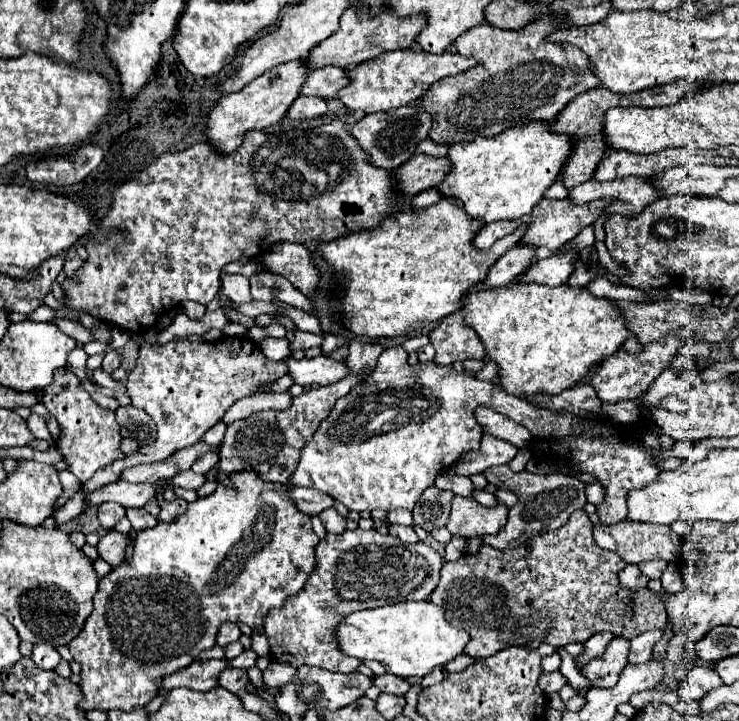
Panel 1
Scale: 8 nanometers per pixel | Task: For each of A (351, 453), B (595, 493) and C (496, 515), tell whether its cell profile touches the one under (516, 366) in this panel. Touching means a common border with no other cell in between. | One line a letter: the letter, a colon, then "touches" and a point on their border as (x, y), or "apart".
A: touches (505, 390)
B: apart
C: apart

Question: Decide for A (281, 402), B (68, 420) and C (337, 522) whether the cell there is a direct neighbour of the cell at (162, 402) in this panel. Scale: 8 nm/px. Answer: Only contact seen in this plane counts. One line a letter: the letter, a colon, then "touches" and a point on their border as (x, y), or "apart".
A: touches (237, 400)
B: touches (101, 468)
C: apart

